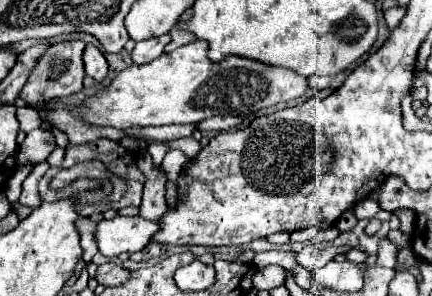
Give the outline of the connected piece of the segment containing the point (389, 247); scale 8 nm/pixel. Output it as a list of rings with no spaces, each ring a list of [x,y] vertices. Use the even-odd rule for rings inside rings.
[[[384,236],[384,238],[380,240],[380,244],[378,244],[378,260],[376,260],[376,264],[378,264],[378,266],[384,266],[384,268],[394,268],[398,250],[400,250],[400,248],[398,248],[388,236]]]

